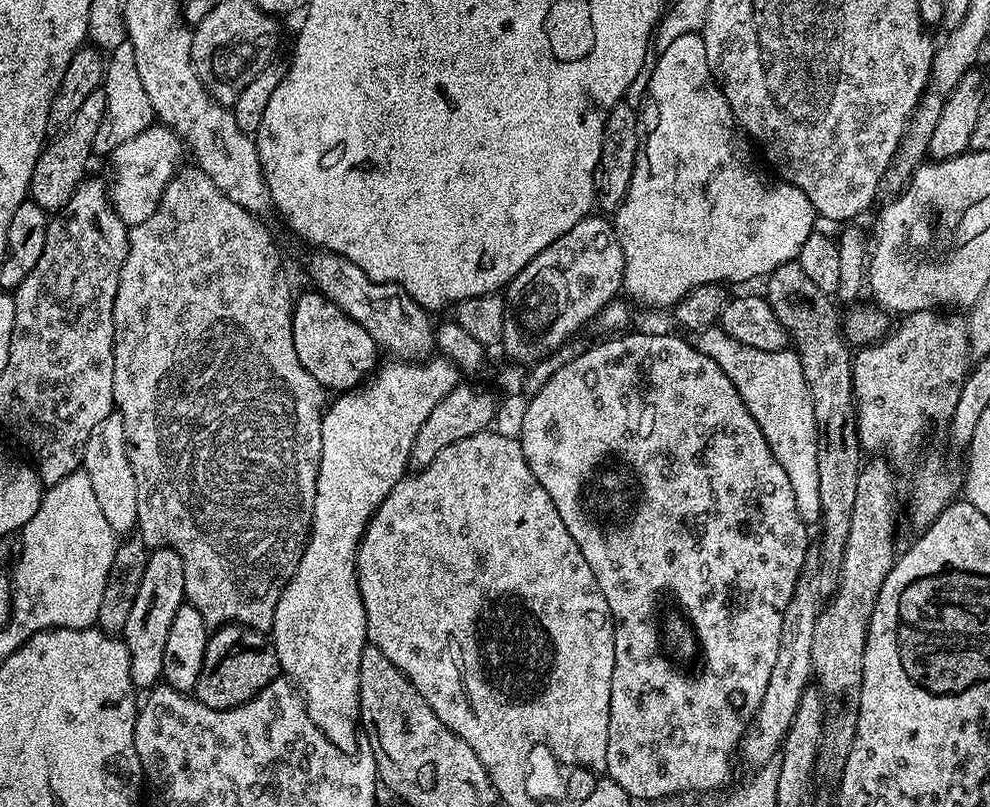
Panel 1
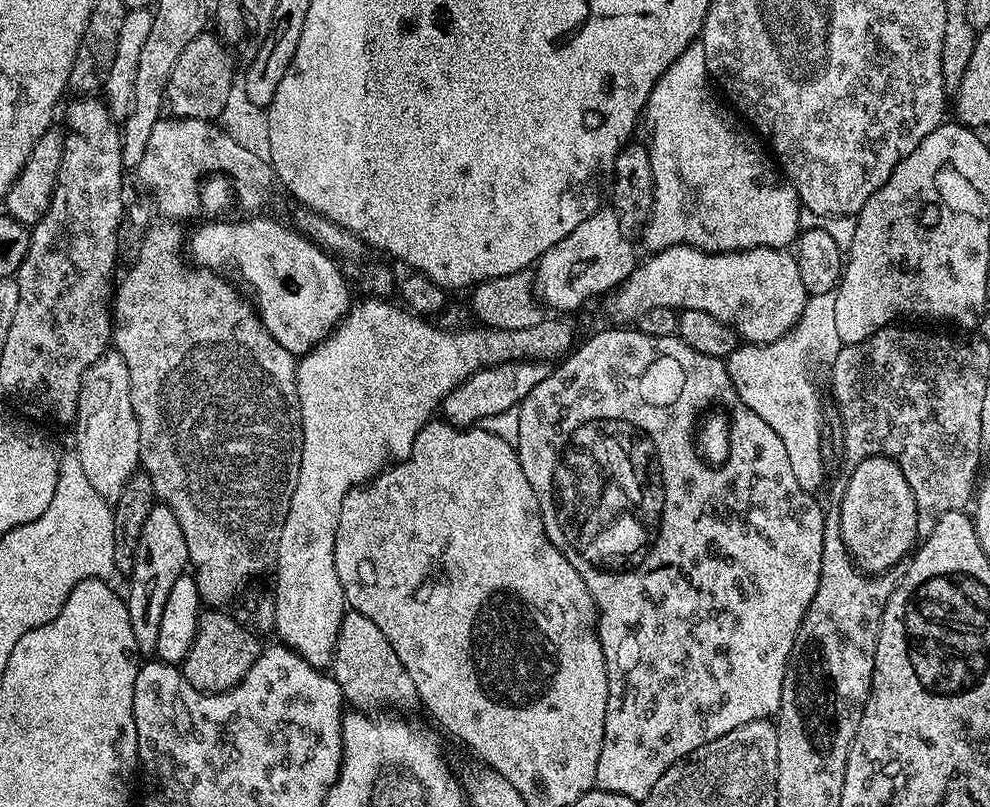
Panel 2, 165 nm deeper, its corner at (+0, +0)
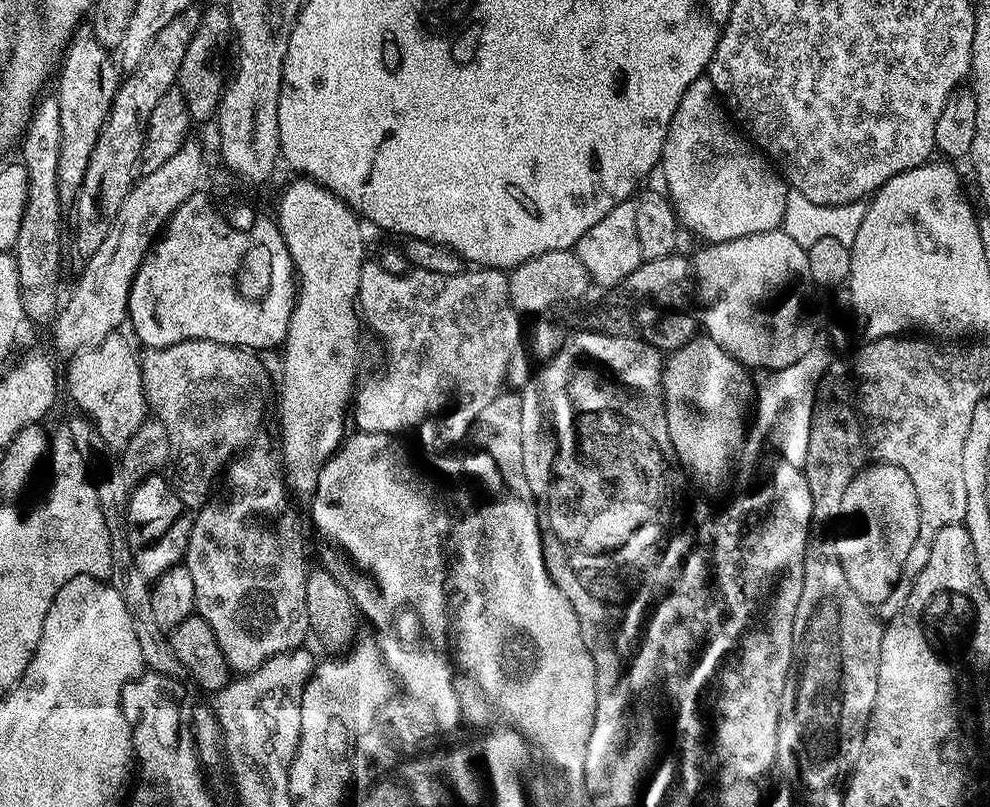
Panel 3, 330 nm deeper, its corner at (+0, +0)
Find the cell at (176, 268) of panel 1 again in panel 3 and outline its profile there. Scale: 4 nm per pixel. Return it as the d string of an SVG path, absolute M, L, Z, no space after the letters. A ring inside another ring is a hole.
M187 340L165 348L149 348L143 353L140 369L142 370L142 382L144 383L144 396L148 400L148 407L154 413L155 419L160 420L162 426L166 426L166 434L170 438L170 473L172 472L170 483L172 489L178 494L178 498L182 498L182 502L189 510L199 510L209 503L210 497L213 495L213 493L211 494L212 483L219 476L221 479L226 465L255 437L252 435L259 430L260 423L264 420L264 400L260 397L259 390L256 389L264 380L264 364L256 356L259 355L255 351L246 348L235 348L233 344L223 344L213 340Z

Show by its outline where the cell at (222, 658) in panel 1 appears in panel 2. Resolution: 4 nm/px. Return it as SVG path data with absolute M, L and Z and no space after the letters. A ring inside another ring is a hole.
M224 610L201 611L198 630L194 634L194 646L190 646L190 654L186 654L182 665L186 682L200 692L229 692L235 684L242 682L250 666L254 666L260 657L261 637L235 615L232 616L227 616Z

